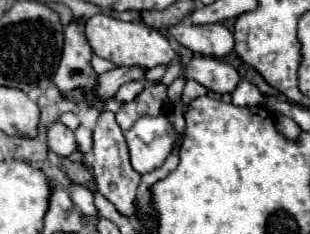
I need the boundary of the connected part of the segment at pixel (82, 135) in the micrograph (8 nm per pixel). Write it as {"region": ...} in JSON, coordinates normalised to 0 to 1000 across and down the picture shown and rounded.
{"region":[[[255,530],[255,547],[242,556],[242,590],[248,590],[255,624],[261,624],[261,650],[287,658],[287,650],[294,650],[294,615],[300,615],[300,598],[294,598],[294,556],[274,547],[268,530]]]}

